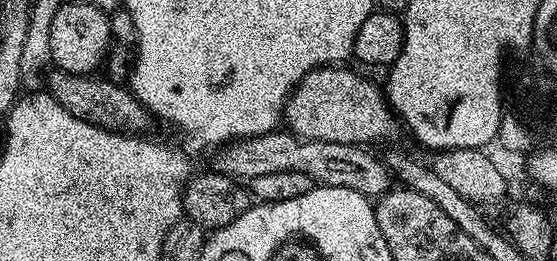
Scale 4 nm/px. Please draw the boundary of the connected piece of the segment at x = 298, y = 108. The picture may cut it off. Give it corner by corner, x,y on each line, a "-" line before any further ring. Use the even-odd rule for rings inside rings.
329,65
316,67
310,73
300,78
300,84
288,95
284,102
283,122
287,130
310,141
334,141
335,143
355,143
357,145
372,145
388,139
398,128
398,119
391,107
385,92
376,83
363,79
356,71
351,71
348,65

